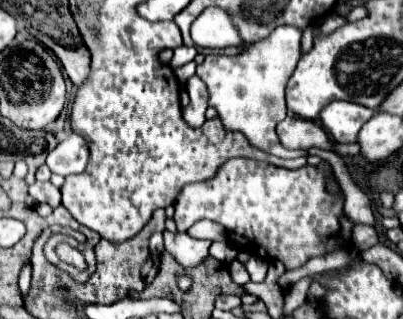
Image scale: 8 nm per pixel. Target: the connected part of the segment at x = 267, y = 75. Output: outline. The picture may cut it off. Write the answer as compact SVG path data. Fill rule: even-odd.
M281 25L275 28L267 38L263 38L263 42L255 42L255 44L239 44L243 48L241 54L237 56L215 56L215 54L209 54L205 56L205 62L197 66L197 76L207 84L209 88L209 106L213 106L217 112L219 112L219 118L223 122L223 126L227 130L239 130L247 136L247 140L263 150L263 152L269 152L273 156L279 156L279 158L297 158L300 156L308 156L304 150L287 150L277 134L275 134L275 126L277 122L281 122L285 118L285 110L287 110L285 96L283 96L283 90L285 90L285 84L287 84L287 78L291 76L291 72L295 70L299 58L301 58L301 38L302 30L295 28L295 26Z

